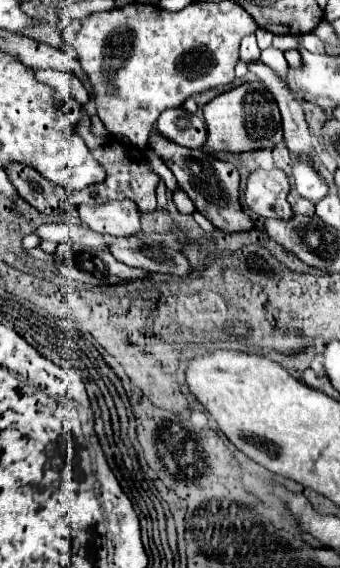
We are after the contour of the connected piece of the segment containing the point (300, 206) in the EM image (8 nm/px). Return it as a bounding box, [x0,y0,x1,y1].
[288,189,316,217]

